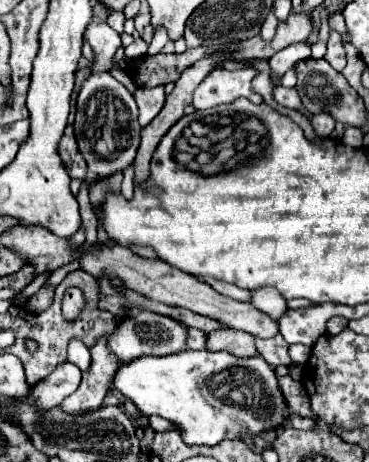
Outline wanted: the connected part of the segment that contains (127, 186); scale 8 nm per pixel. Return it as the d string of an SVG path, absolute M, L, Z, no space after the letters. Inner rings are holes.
M130 164L124 170L124 180L122 180L122 196L132 198L132 194L134 194L134 164Z

